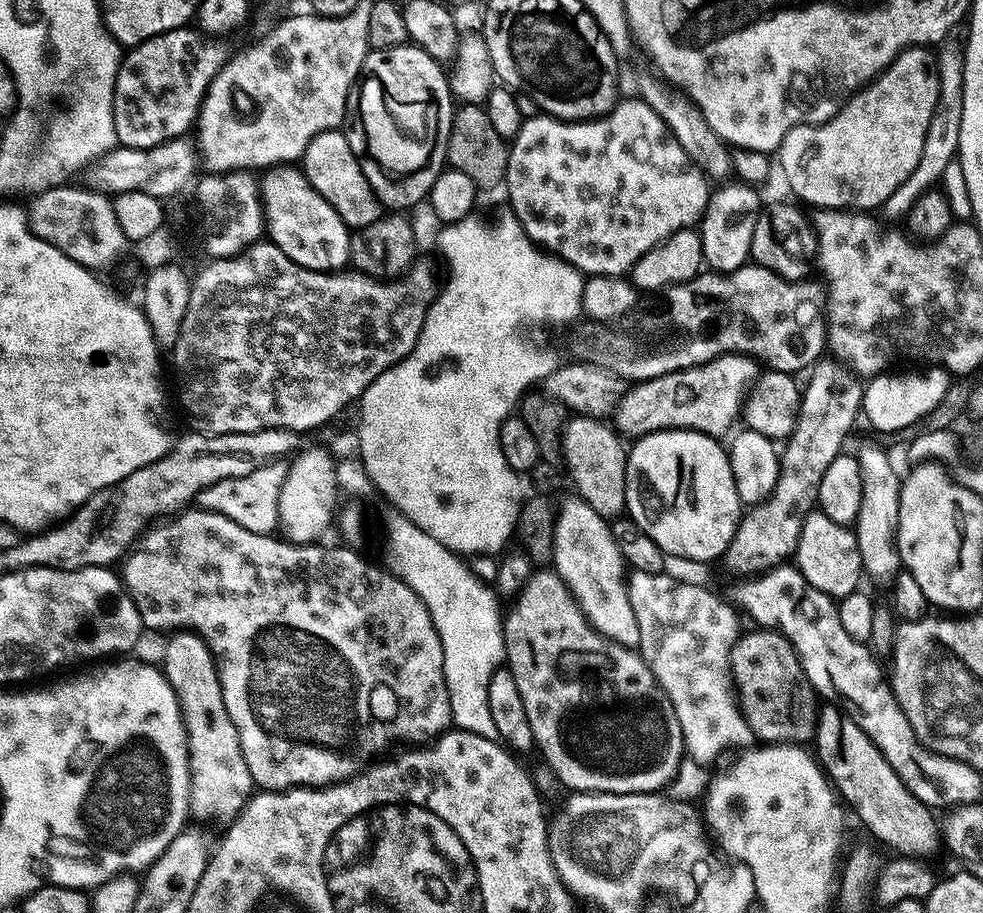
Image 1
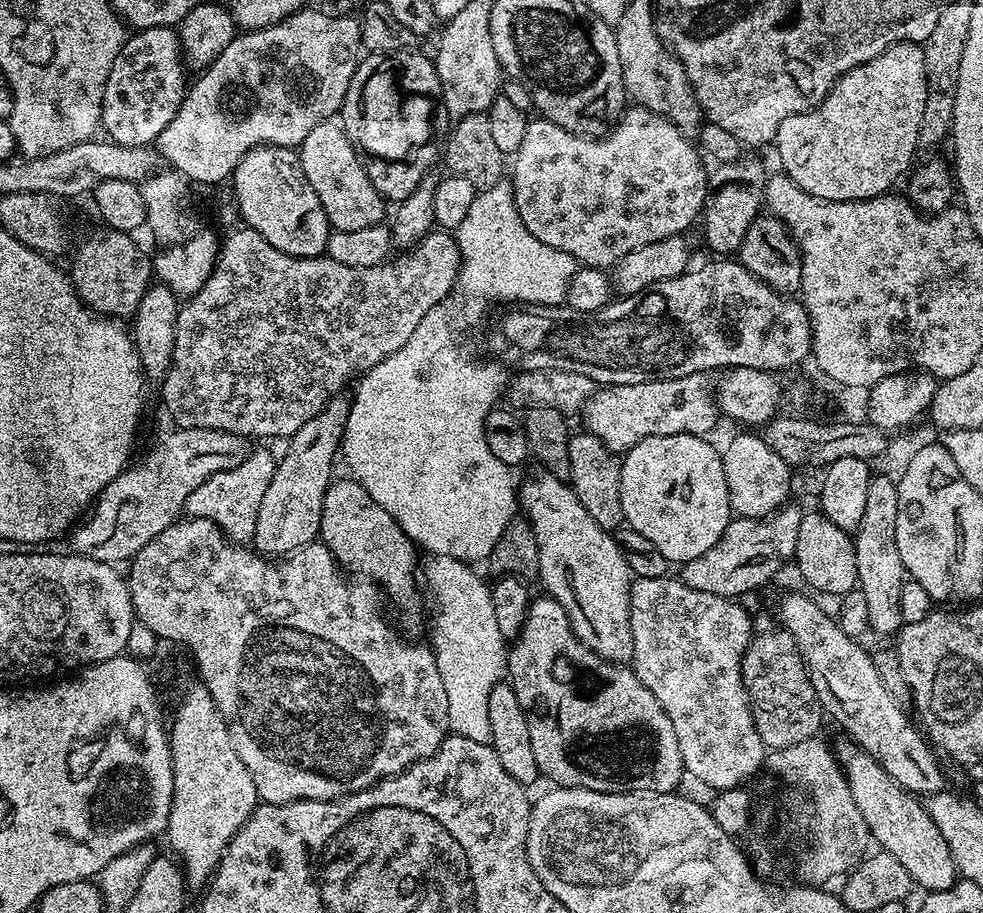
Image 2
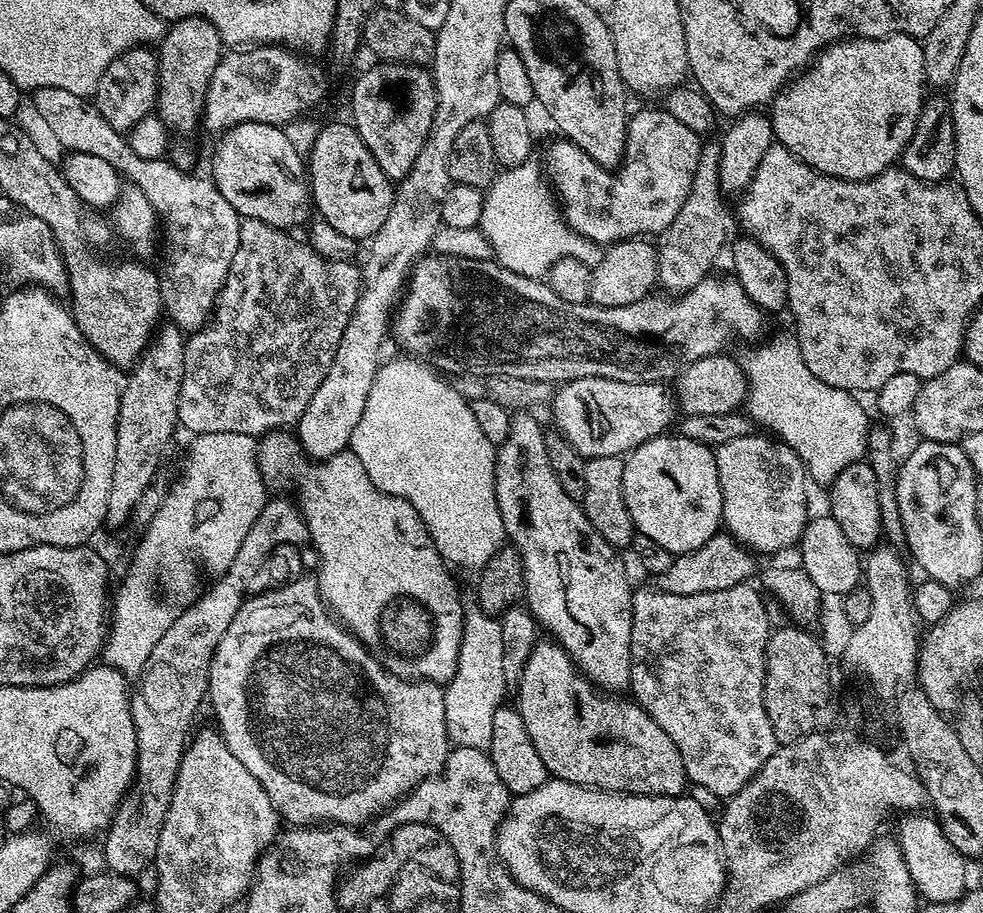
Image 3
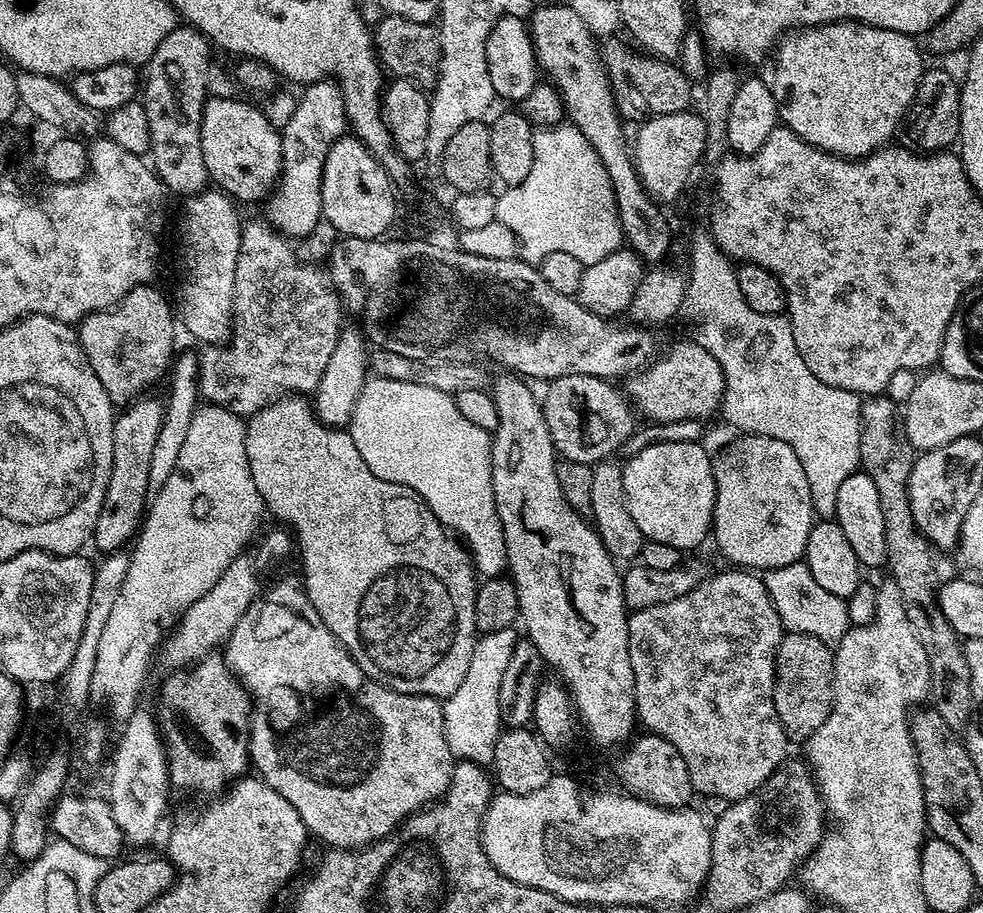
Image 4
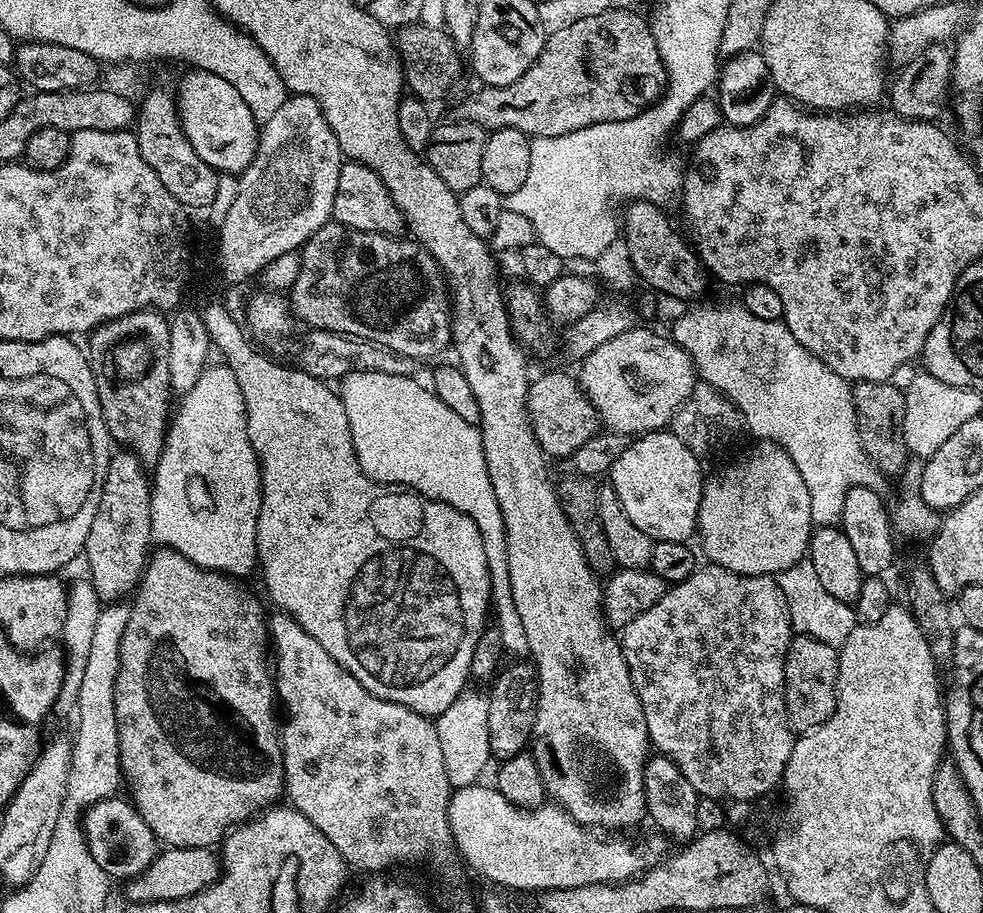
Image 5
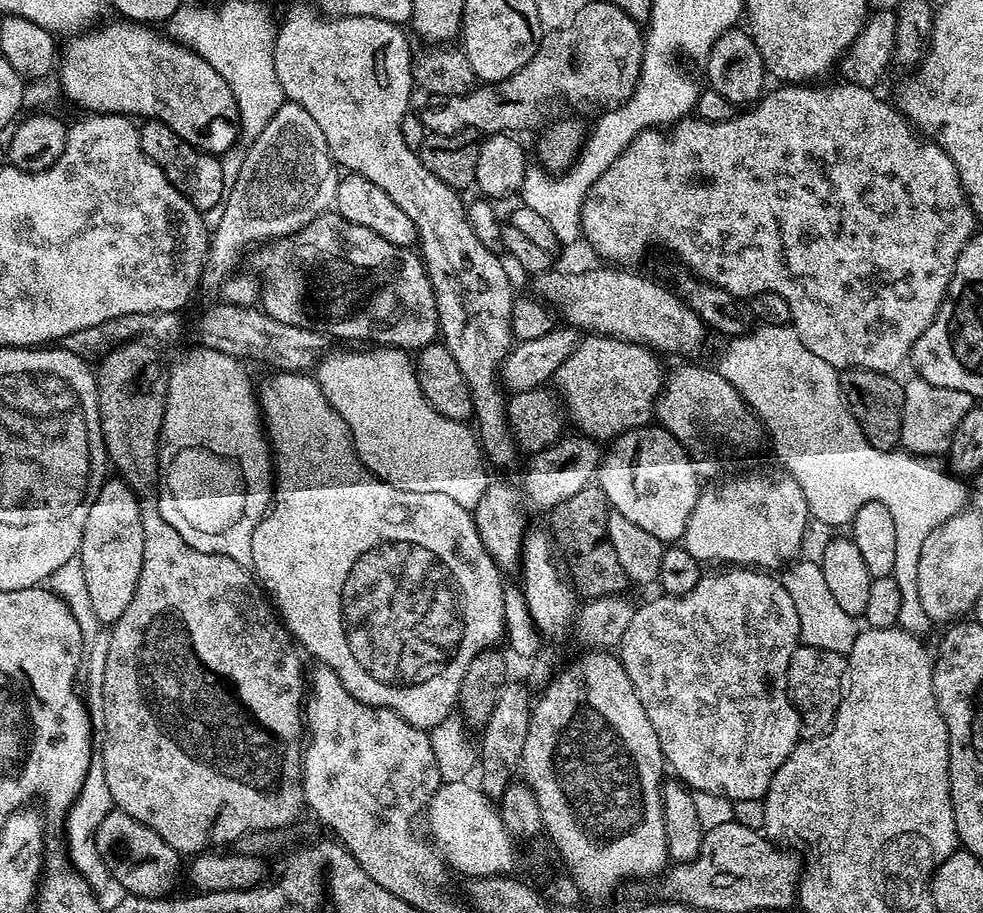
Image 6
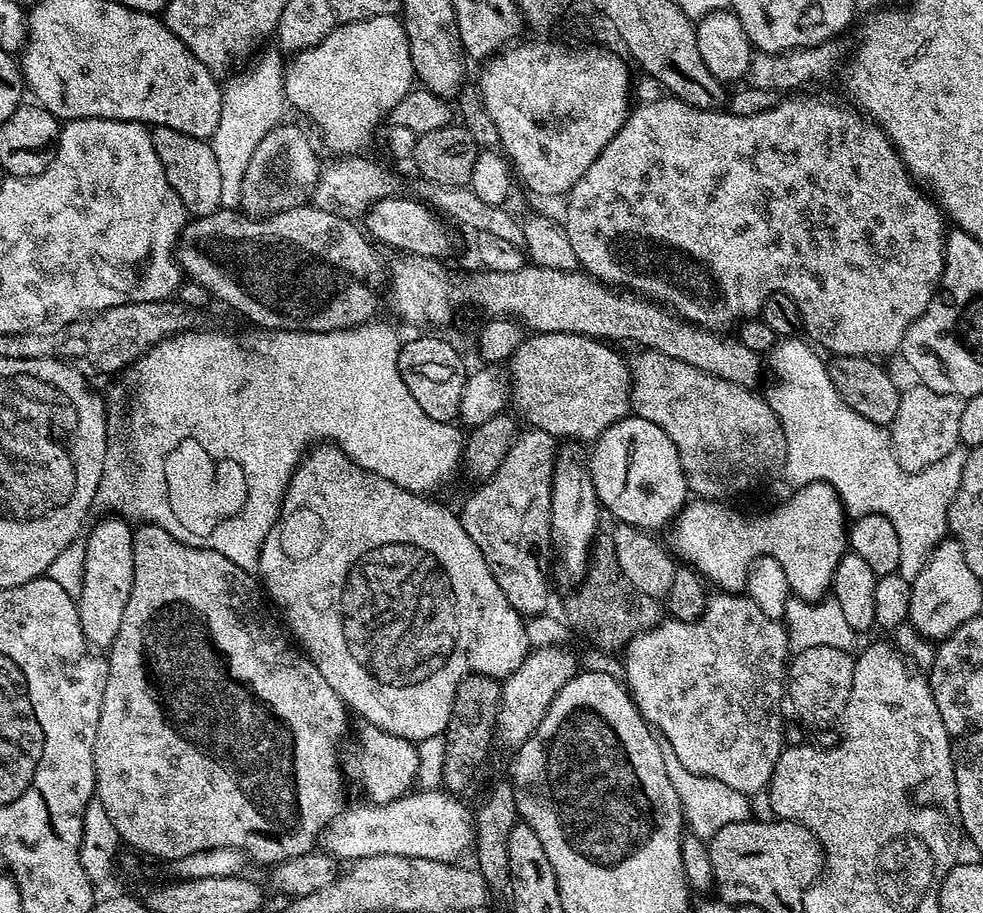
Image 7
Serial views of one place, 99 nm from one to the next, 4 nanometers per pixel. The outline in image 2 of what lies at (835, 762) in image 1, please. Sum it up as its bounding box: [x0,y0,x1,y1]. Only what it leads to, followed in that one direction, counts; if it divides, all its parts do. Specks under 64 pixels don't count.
[838,738,958,892]

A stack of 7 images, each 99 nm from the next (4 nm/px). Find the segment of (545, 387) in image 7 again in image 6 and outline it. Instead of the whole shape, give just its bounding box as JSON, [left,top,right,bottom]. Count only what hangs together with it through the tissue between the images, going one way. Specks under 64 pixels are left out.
[554,335,666,442]

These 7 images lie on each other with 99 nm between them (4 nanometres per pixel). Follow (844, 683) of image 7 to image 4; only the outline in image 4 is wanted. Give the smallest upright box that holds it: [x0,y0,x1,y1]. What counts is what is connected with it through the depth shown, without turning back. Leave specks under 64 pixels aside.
[774,632,834,741]

